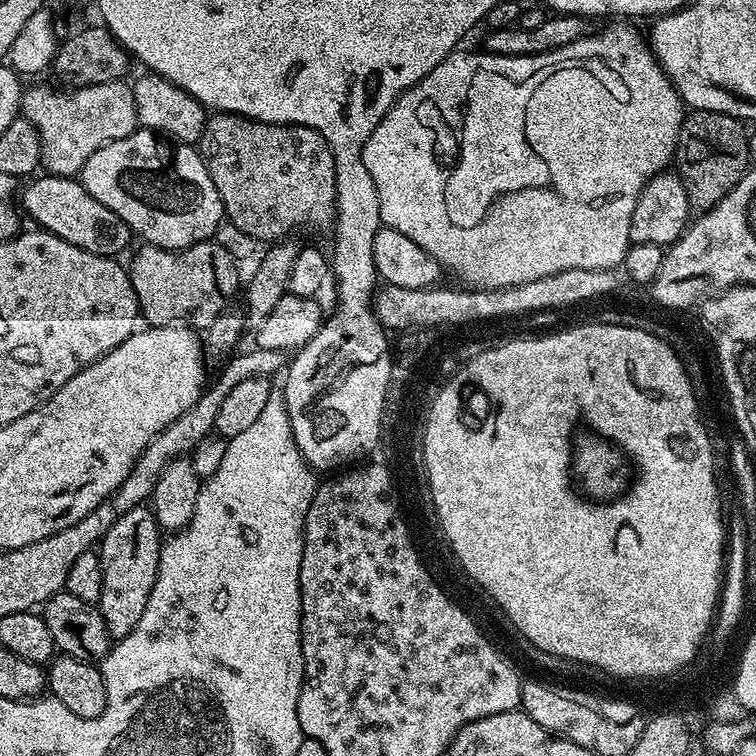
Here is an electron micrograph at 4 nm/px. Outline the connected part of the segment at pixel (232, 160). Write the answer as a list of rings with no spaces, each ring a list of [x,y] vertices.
[[[216,112],[209,115],[204,122],[204,133],[198,141],[198,151],[204,157],[206,170],[210,170],[210,178],[214,178],[214,186],[222,198],[224,215],[227,223],[233,224],[244,236],[249,236],[252,240],[268,240],[267,242],[279,242],[291,237],[292,232],[299,228],[328,228],[333,227],[336,218],[336,160],[332,157],[332,147],[318,134],[318,130],[298,126],[297,124],[267,124],[252,120],[249,116],[235,116],[229,112]]]

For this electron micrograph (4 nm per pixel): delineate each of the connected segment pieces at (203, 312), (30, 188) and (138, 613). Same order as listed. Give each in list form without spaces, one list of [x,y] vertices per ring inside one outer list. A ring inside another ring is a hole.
[[[217,242],[191,244],[188,248],[159,248],[156,244],[141,243],[132,261],[127,261],[128,277],[138,298],[140,315],[149,325],[182,324],[193,330],[207,330],[229,307],[232,295],[242,288],[242,276],[236,269],[236,260]]]
[[[43,175],[29,179],[29,184],[25,188],[23,185],[22,188],[22,212],[27,219],[29,216],[36,223],[33,225],[90,254],[116,258],[121,255],[119,252],[129,251],[128,243],[134,240],[133,232],[126,226],[126,222],[122,222],[122,218],[118,218],[118,214],[114,214],[114,210],[102,206],[102,202],[98,202],[94,194],[86,191],[79,179],[71,176]]]
[[[137,506],[123,512],[100,539],[98,551],[104,573],[98,607],[106,622],[106,630],[113,638],[130,634],[130,630],[138,626],[138,618],[142,618],[142,610],[146,610],[150,590],[154,590],[161,543],[162,529],[148,506]]]

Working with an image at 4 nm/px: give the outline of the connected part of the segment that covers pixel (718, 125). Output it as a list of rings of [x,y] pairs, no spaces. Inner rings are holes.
[[[692,110],[685,115],[682,126],[678,130],[678,138],[676,139],[674,168],[680,177],[680,181],[686,186],[689,209],[695,210],[700,214],[708,211],[722,197],[730,194],[732,187],[744,177],[745,172],[749,171],[749,133],[747,131],[744,132],[744,128],[745,125],[730,114],[718,114],[710,110]]]

